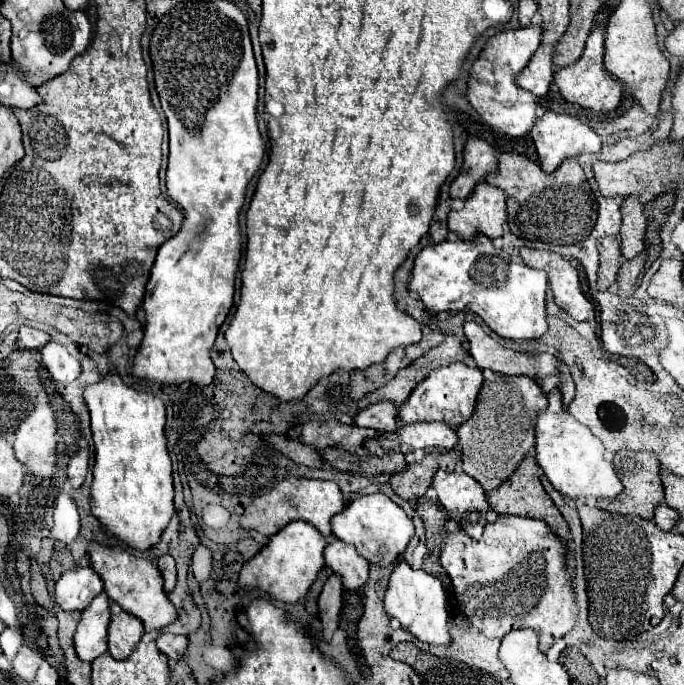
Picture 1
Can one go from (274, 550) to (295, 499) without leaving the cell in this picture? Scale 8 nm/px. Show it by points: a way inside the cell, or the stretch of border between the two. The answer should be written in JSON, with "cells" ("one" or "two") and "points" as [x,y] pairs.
{"cells":"two","points":[[269,539],[290,522],[299,520],[312,524],[322,536],[330,540]]}

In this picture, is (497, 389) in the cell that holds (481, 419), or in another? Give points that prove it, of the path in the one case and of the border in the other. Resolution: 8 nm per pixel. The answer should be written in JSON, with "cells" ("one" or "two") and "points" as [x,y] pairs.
{"cells":"one","points":[[487,404]]}

